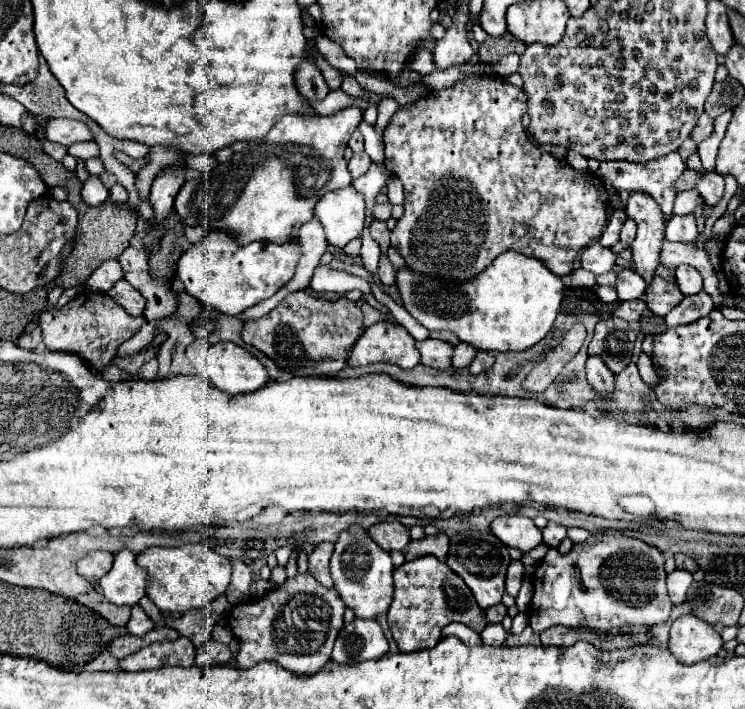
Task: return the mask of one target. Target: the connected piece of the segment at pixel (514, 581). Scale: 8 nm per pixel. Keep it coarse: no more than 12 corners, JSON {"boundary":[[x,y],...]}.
{"boundary":[[512,560],[506,592],[516,598],[522,582],[522,562]]}

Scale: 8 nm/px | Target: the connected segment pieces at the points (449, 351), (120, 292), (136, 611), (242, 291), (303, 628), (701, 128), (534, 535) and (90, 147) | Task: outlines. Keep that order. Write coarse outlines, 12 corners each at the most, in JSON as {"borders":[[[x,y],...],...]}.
{"borders":[[[426,338],[416,344],[422,364],[452,368],[454,346]],[[126,280],[108,292],[130,316],[142,316],[146,298]],[[142,606],[132,608],[132,618],[126,630],[146,634],[154,622],[146,616]],[[210,232],[176,264],[184,290],[238,316],[274,296],[300,258]],[[312,574],[236,604],[238,668],[312,676],[344,602]],[[704,112],[692,130],[696,144],[714,132],[714,118]],[[498,516],[492,532],[506,546],[530,552],[542,544],[526,516]],[[78,142],[68,148],[76,158],[98,158],[96,142]]]}

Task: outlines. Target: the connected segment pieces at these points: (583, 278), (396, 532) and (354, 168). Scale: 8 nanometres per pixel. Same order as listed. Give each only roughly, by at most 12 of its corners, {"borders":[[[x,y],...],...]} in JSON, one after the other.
{"borders":[[[584,268],[570,274],[572,288],[590,288],[596,276]],[[380,522],[368,534],[386,552],[410,542],[400,522]],[[366,152],[350,158],[348,170],[352,178],[360,176],[372,164]]]}

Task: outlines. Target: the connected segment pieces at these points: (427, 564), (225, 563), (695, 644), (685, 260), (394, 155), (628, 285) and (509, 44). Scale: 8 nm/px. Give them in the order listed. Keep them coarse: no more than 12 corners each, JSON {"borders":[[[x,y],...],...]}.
{"borders":[[[436,556],[394,570],[388,624],[400,652],[440,630],[488,624],[470,588]],[[204,544],[148,548],[146,596],[184,614],[224,594],[232,564]],[[690,614],[674,620],[668,650],[684,664],[708,660],[724,640]],[[664,240],[660,262],[668,268],[690,264],[702,274],[716,308],[724,296],[702,248]],[[464,78],[384,130],[392,248],[472,280],[556,276],[607,224],[592,172],[532,144],[526,96]],[[630,268],[618,272],[618,300],[640,298],[646,282]],[[510,36],[480,44],[482,62],[498,62],[506,54],[522,54],[526,46]]]}

